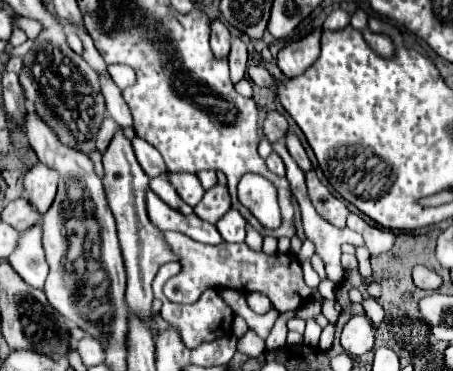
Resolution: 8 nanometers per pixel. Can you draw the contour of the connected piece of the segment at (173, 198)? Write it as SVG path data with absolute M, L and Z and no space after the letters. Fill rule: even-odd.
M159 175L155 179L151 179L151 191L161 197L161 201L165 201L171 209L177 209L179 213L193 213L193 207L189 207L185 201L181 201L181 197L177 195L177 191L171 187L171 183L167 181L167 175Z

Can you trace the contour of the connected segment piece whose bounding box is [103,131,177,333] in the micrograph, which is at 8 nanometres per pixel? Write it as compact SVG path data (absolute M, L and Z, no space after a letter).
M123 131L115 133L113 141L109 143L107 151L103 153L103 167L105 167L105 179L103 187L107 193L109 207L113 211L113 217L117 221L119 231L119 243L127 267L127 305L137 313L139 317L145 317L145 323L149 325L151 333L163 333L169 329L169 323L159 315L151 311L153 291L151 281L157 275L157 269L169 261L177 261L173 253L169 253L169 245L161 241L161 231L149 221L147 207L145 207L145 193L149 189L149 177L141 169L141 165L135 159L131 143L125 139Z

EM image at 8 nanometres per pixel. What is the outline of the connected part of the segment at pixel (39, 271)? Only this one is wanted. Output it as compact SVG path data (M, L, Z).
M41 223L33 225L21 233L17 241L17 249L7 257L11 267L31 285L43 289L43 283L49 273L49 265L45 261L43 245L41 245Z

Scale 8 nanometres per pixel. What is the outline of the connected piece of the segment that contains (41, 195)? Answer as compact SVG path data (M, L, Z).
M43 163L33 165L25 177L23 177L23 187L25 187L25 195L29 199L29 203L41 213L45 215L47 209L51 207L55 193L57 193L57 171L49 169Z

